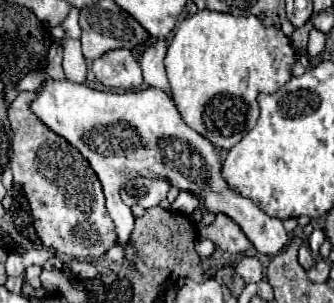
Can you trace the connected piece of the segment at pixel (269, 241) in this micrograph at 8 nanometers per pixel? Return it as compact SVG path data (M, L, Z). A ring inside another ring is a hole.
M46 79L38 99L32 103L32 111L90 161L104 187L106 207L116 223L116 233L122 247L128 245L134 216L130 213L130 207L120 201L120 189L128 179L134 177L162 177L180 191L192 191L202 199L202 207L206 211L226 213L232 217L258 253L276 255L286 247L288 233L282 221L270 217L250 199L228 187L222 177L220 153L216 147L182 121L174 101L162 89L148 87L140 91L106 93L74 81Z

